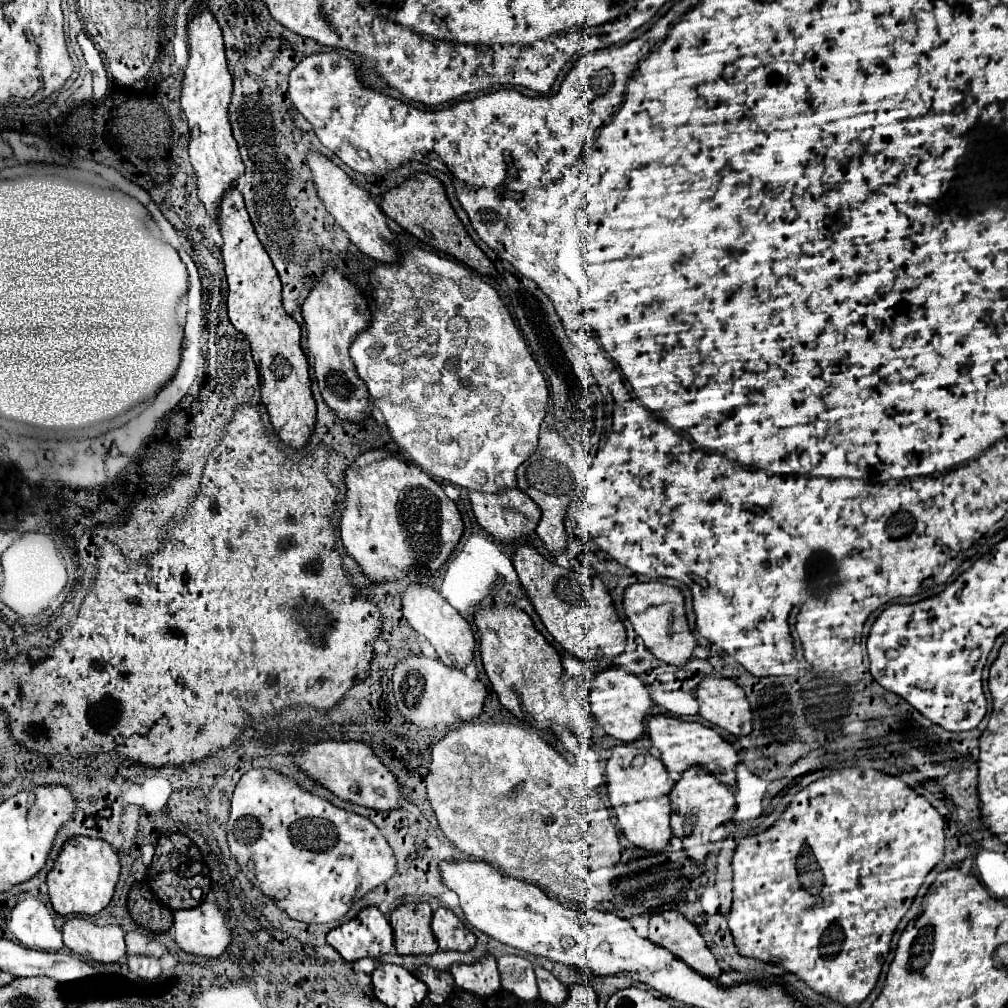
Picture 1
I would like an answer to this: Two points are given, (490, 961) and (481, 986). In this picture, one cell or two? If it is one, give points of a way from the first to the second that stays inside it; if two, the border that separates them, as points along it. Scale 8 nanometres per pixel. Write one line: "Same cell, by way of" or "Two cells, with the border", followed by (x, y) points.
Same cell, by way of (480, 983)

